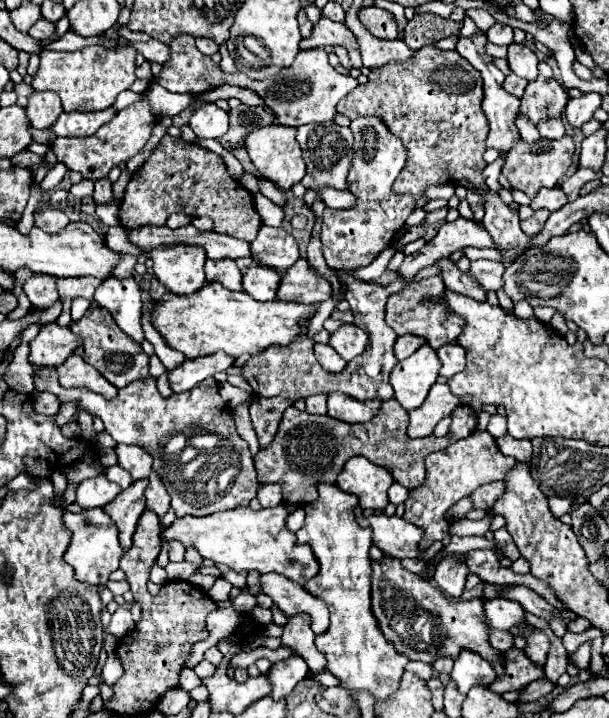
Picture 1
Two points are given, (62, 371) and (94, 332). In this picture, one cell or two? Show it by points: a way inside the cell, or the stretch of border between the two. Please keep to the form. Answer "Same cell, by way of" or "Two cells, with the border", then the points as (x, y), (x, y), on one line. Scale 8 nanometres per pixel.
Two cells, with the border (76, 353), (91, 364), (93, 368), (96, 368), (118, 389)

